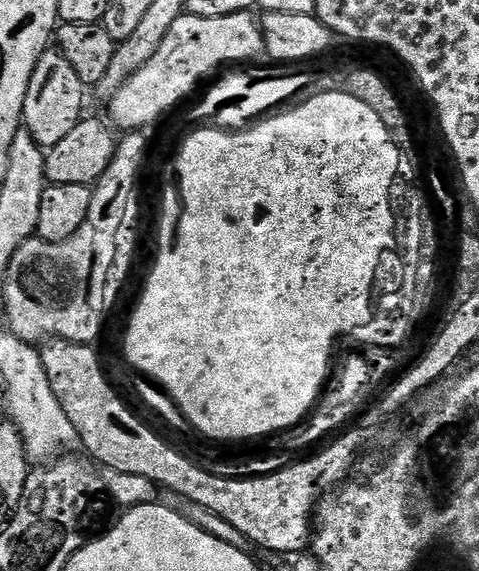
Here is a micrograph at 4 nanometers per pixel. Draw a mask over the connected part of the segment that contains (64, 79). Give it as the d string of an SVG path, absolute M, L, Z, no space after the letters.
M50 48L39 56L35 64L35 72L31 72L31 84L27 84L27 96L23 100L24 129L36 140L42 148L59 144L75 124L83 117L81 109L85 106L87 87L79 80L75 68L67 64L67 60L56 48Z

